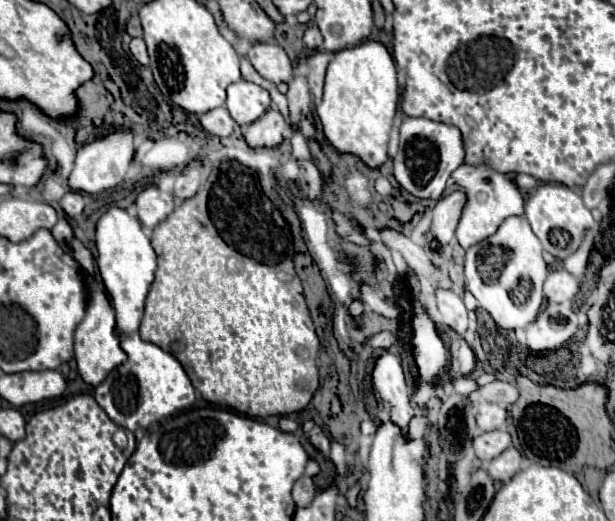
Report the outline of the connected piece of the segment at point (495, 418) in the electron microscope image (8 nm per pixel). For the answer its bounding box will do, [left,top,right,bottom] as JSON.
[477,404,507,432]

